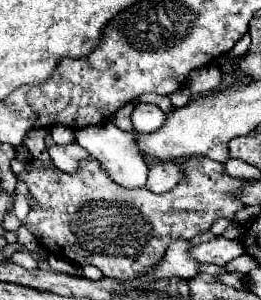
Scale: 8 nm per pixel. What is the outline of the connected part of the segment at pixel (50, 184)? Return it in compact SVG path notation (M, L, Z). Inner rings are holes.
M193 156L187 158L183 164L183 178L181 182L163 194L153 194L147 188L135 188L125 190L109 180L107 172L93 162L93 158L81 162L81 166L73 174L65 174L59 168L49 168L41 160L31 158L29 168L19 174L19 180L27 184L29 194L35 200L35 206L31 206L31 212L25 218L25 228L37 238L37 242L51 254L55 254L61 260L75 262L79 266L91 264L97 266L103 276L127 282L145 276L155 264L161 262L167 246L177 238L193 238L199 232L205 232L211 228L211 224L217 218L233 220L235 212L243 208L235 192L245 184L245 180L231 178L223 172L221 162L213 162L205 156Z

